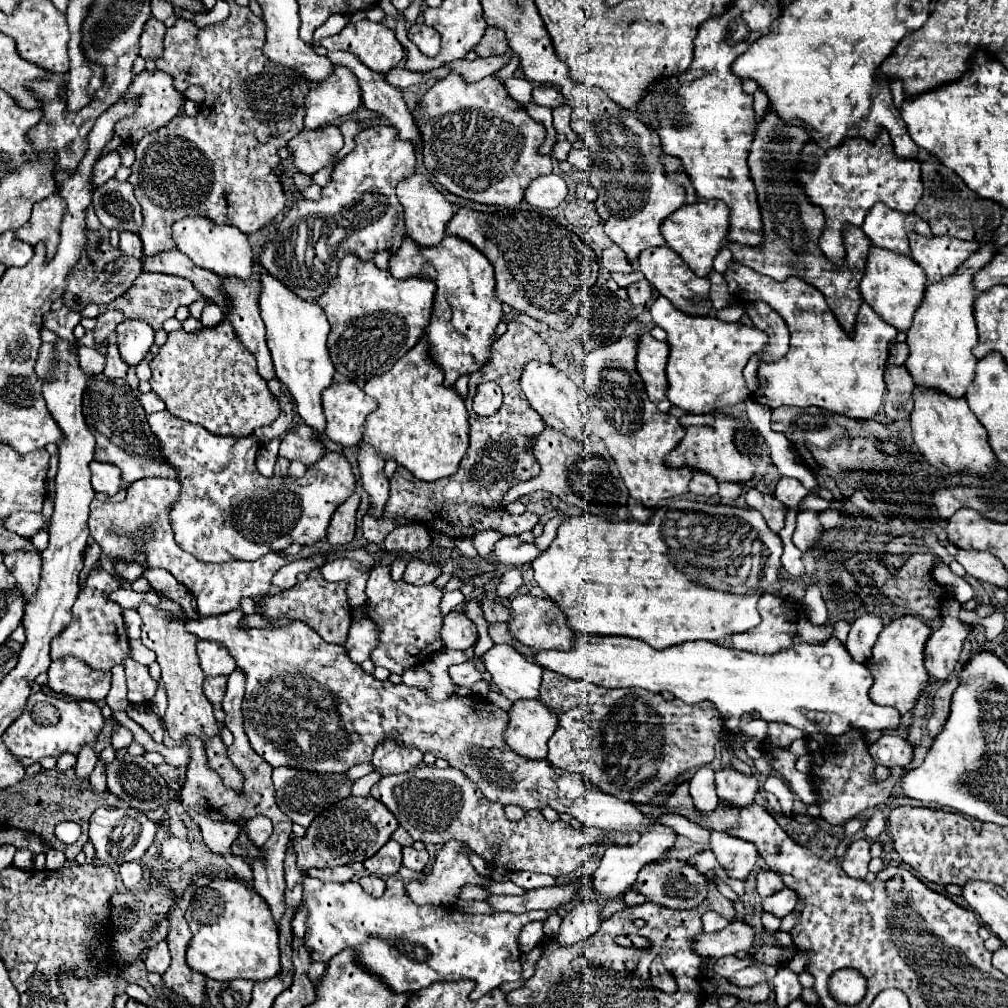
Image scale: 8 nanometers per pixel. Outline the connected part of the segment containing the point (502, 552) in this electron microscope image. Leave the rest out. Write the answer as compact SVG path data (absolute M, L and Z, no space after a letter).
M501 537L495 543L495 561L501 565L525 565L539 557L541 551L535 543L523 543L519 537Z

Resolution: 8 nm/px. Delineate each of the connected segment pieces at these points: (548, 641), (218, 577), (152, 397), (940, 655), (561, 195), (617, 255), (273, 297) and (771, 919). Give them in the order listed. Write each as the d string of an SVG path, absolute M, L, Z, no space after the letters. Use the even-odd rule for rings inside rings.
M519 595L511 603L511 613L513 613L513 621L509 623L509 633L521 645L531 647L535 651L543 651L543 649L569 649L571 643L577 637L575 631L567 629L567 621L565 621L563 613L559 613L559 607L553 605L549 599L531 597L531 595Z
M139 479L127 489L127 497L121 503L103 503L97 499L91 501L89 533L109 559L127 557L127 561L139 561L147 567L167 569L195 595L201 615L221 615L239 609L239 601L243 597L255 599L257 595L265 595L271 589L271 577L287 561L277 553L267 553L251 563L205 563L195 559L193 555L179 549L171 537L167 509L175 497L179 497L179 483L175 479Z
M149 391L149 393L145 393L145 395L139 395L139 401L141 401L141 405L143 405L143 409L145 409L145 413L149 415L149 413L155 413L155 411L163 411L165 409L165 405L163 405L163 401L159 399L159 395L157 393L153 393L153 391Z
M945 601L941 609L943 625L933 631L925 645L925 669L935 681L947 681L955 671L961 655L961 647L969 635L969 625L957 619L959 601Z
M541 175L529 183L525 189L523 201L537 207L537 209L555 209L567 197L567 183L561 175Z
M611 245L607 249L603 249L603 267L609 271L619 271L619 273L631 273L635 267L627 261L625 253L619 249L619 245Z
M261 269L261 317L267 327L267 345L273 355L275 375L281 381L283 389L291 395L293 403L297 405L297 413L305 425L309 425L315 437L323 437L325 433L325 417L321 407L321 391L333 383L333 363L327 353L327 335L329 323L315 303L307 303L295 297L283 283L275 281L271 275Z
M763 913L761 923L763 923L763 929L765 929L767 935L773 935L775 931L779 931L779 925L781 925L781 921L775 915L771 915L771 913Z

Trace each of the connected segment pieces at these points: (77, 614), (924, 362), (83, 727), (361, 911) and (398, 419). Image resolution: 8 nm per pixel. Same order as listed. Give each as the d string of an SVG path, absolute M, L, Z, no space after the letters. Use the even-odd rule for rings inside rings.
M97 567L91 569L71 609L69 625L51 641L53 657L73 655L83 659L93 669L103 669L103 671L109 671L115 665L123 665L123 661L129 659L129 637L125 633L123 613L121 607L109 599L109 593L113 593L115 589L119 589L119 583L115 581L113 575Z
M993 243L983 245L977 253L973 253L953 275L945 277L939 283L929 283L925 291L925 299L919 305L913 325L907 331L909 357L905 361L907 371L913 377L913 383L923 389L939 389L949 397L963 397L969 383L973 381L977 359L973 355L973 347L977 345L977 327L973 319L973 299L975 289L971 285L973 275L979 267L987 265L995 255Z
M35 693L29 697L27 701L27 707L23 711L23 715L11 723L11 727L5 731L3 735L3 743L9 747L9 751L17 757L31 757L33 761L39 761L41 757L59 757L61 753L65 751L71 751L71 753L79 753L79 747L83 743L87 743L89 747L95 745L95 739L99 735L103 727L103 717L101 717L101 709L93 703L93 701L63 701L63 699L57 699L57 697L49 697L45 693ZM39 701L47 701L51 705L55 705L61 713L61 719L57 725L37 725L33 719L31 719L31 707Z
M309 875L303 877L303 905L307 907L307 931L305 931L305 937L303 937L303 943L309 951L309 957L311 961L321 961L321 963L327 963L331 957L335 957L339 951L343 949L353 949L355 953L355 963L365 969L367 973L375 975L377 979L381 979L393 993L415 993L435 981L463 981L463 979L469 979L475 983L475 989L469 993L469 999L471 1001L477 1001L479 997L483 997L485 993L489 993L491 989L499 987L501 983L505 981L517 981L521 977L521 951L519 951L519 945L517 945L517 937L523 929L523 925L527 925L529 921L537 921L539 915L535 911L531 913L523 913L523 915L515 915L515 913L495 913L495 915L471 915L471 913L461 913L461 911L455 911L455 907L433 907L433 905L417 905L413 903L407 893L405 893L405 883L399 879L399 875L391 875L389 877L389 885L385 889L385 893L381 897L371 897L367 895L359 883L355 881L349 881L349 883L323 883L319 879L313 879Z
M419 341L407 353L407 357L403 357L403 361L397 361L393 369L387 371L383 377L369 379L363 389L377 399L379 407L367 417L361 443L371 445L379 453L379 457L383 457L383 461L393 459L397 465L411 471L413 477L419 481L437 481L457 473L459 461L469 445L467 409L455 387L445 389L443 371L439 371L437 365L431 365L431 361L427 361L427 349L423 349L423 341Z

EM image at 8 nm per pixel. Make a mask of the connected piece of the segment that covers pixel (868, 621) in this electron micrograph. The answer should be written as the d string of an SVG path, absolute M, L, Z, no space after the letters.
M863 615L851 625L851 631L847 637L847 643L849 643L847 651L853 661L865 663L871 657L871 649L881 629L883 629L883 621L877 615Z

